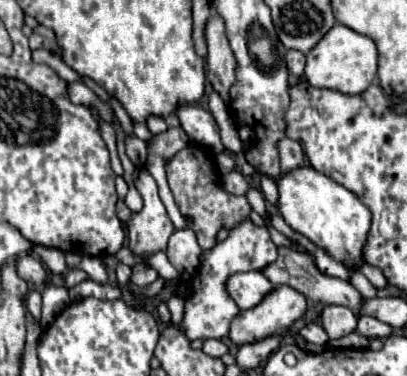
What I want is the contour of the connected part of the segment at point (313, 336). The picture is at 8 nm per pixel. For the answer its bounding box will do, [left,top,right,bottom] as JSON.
[300,324,328,346]

